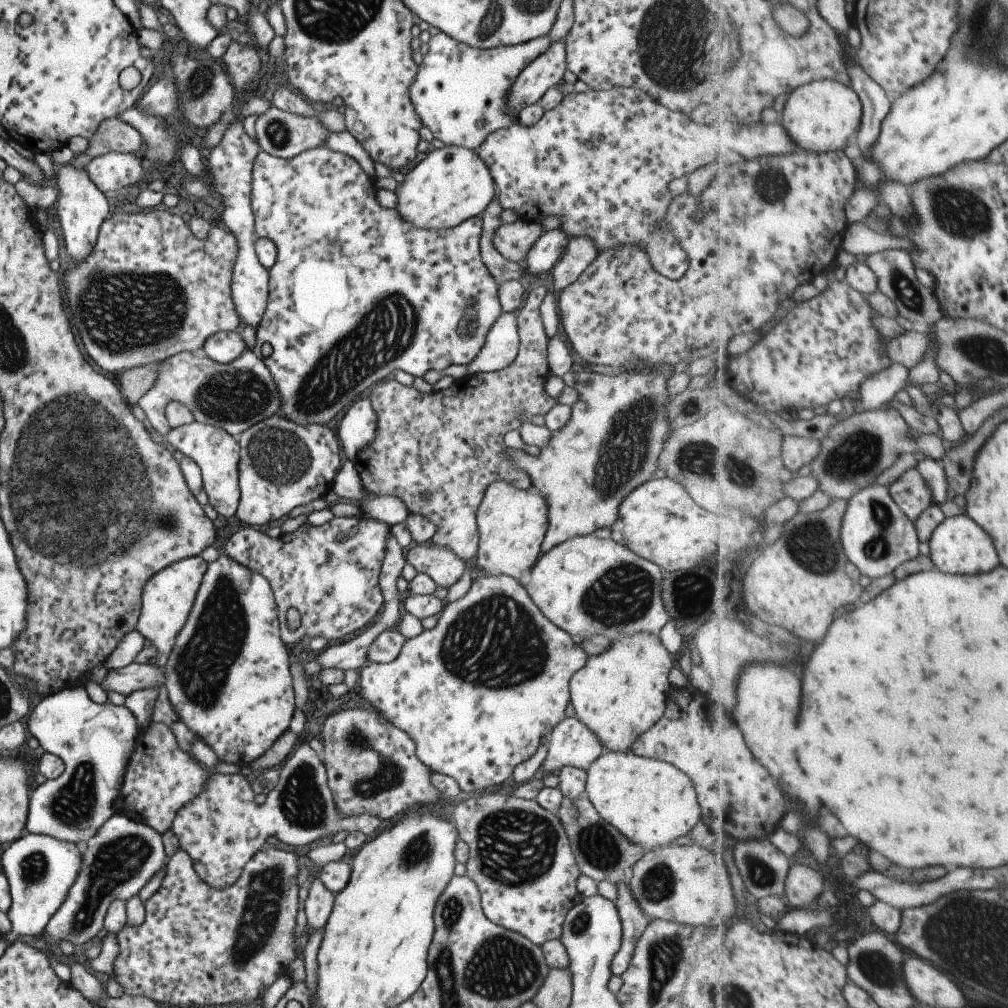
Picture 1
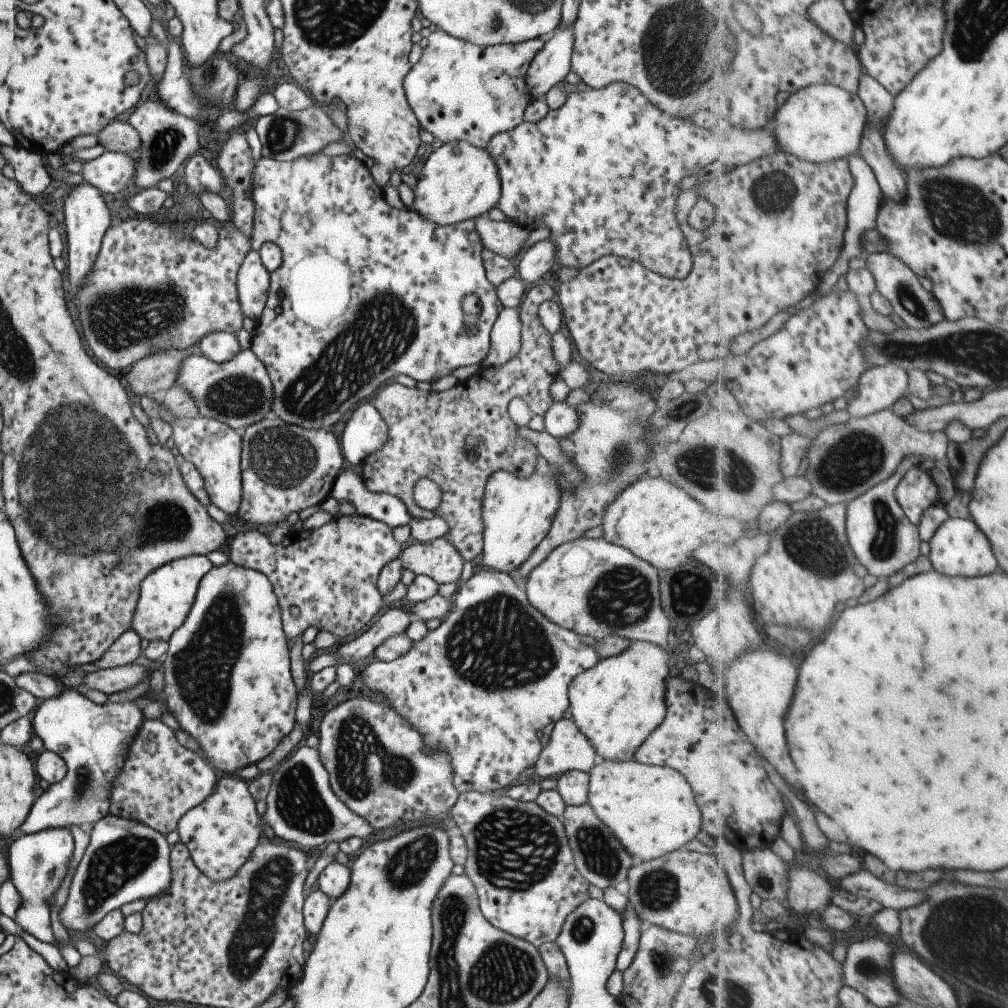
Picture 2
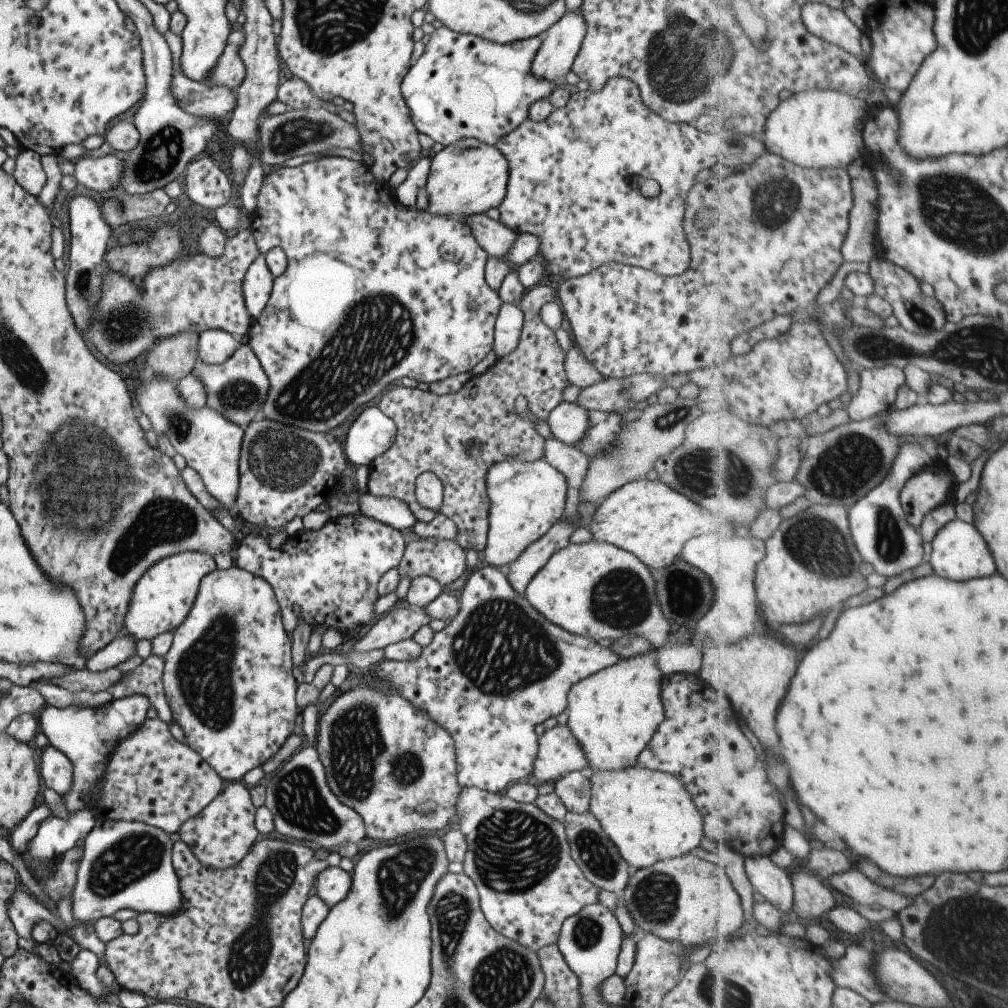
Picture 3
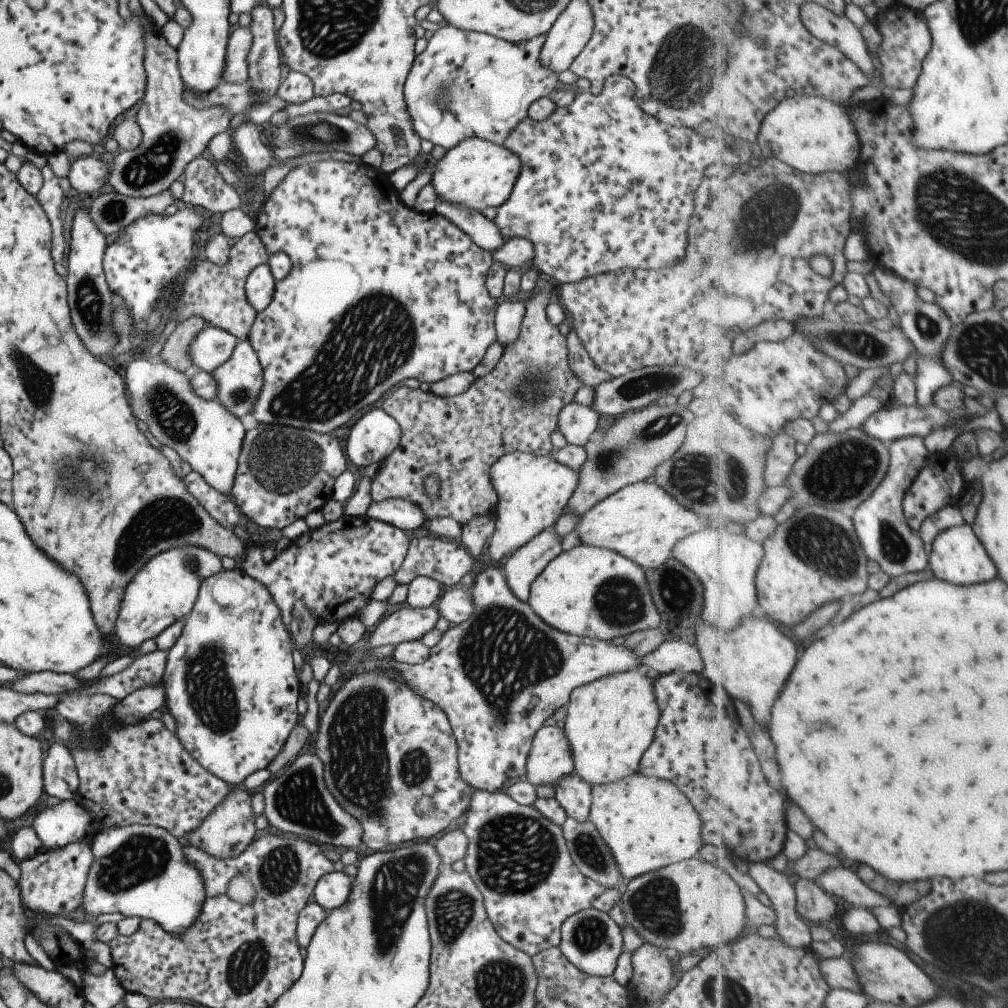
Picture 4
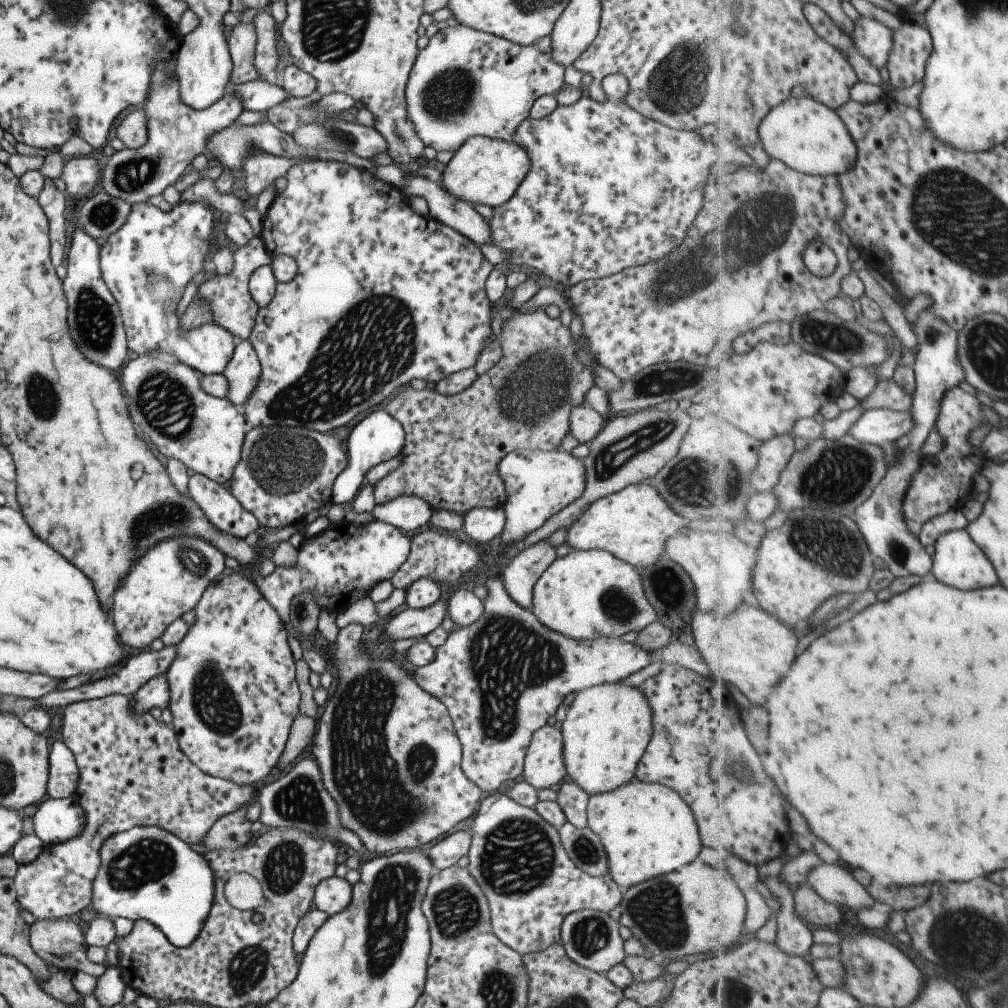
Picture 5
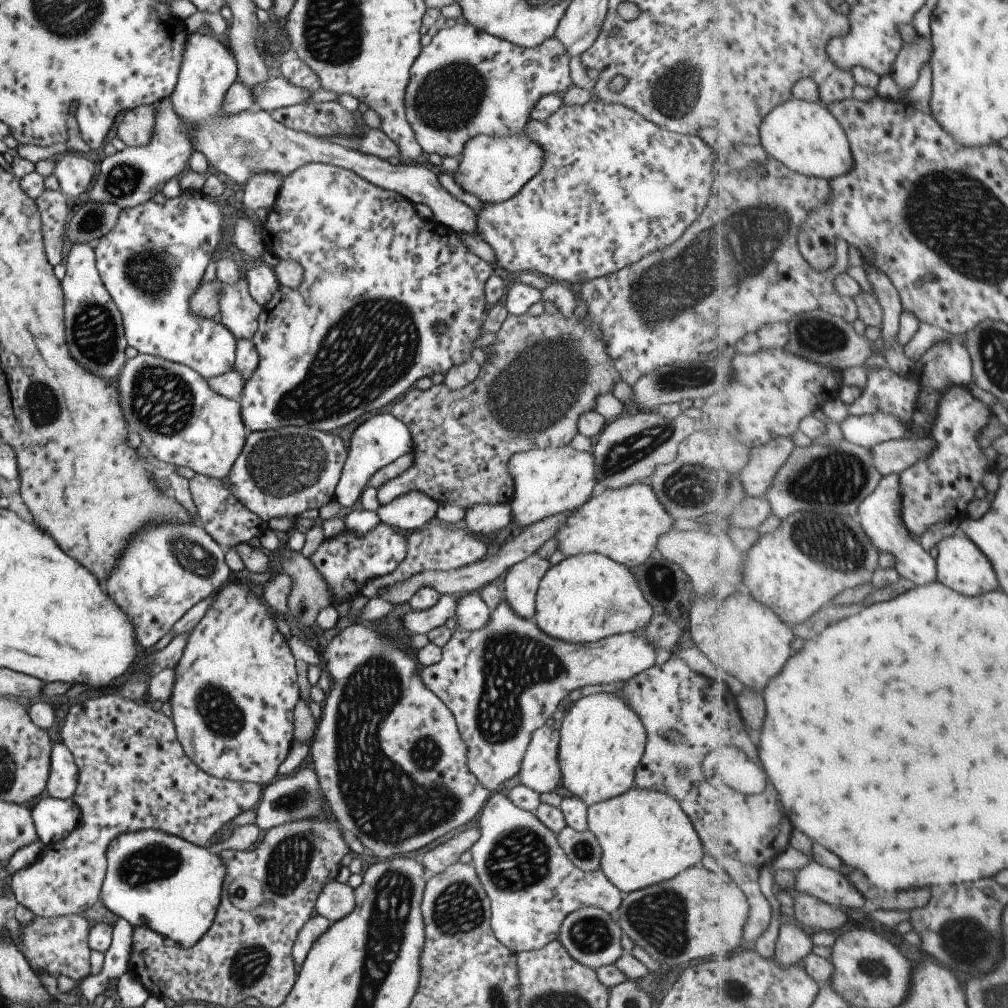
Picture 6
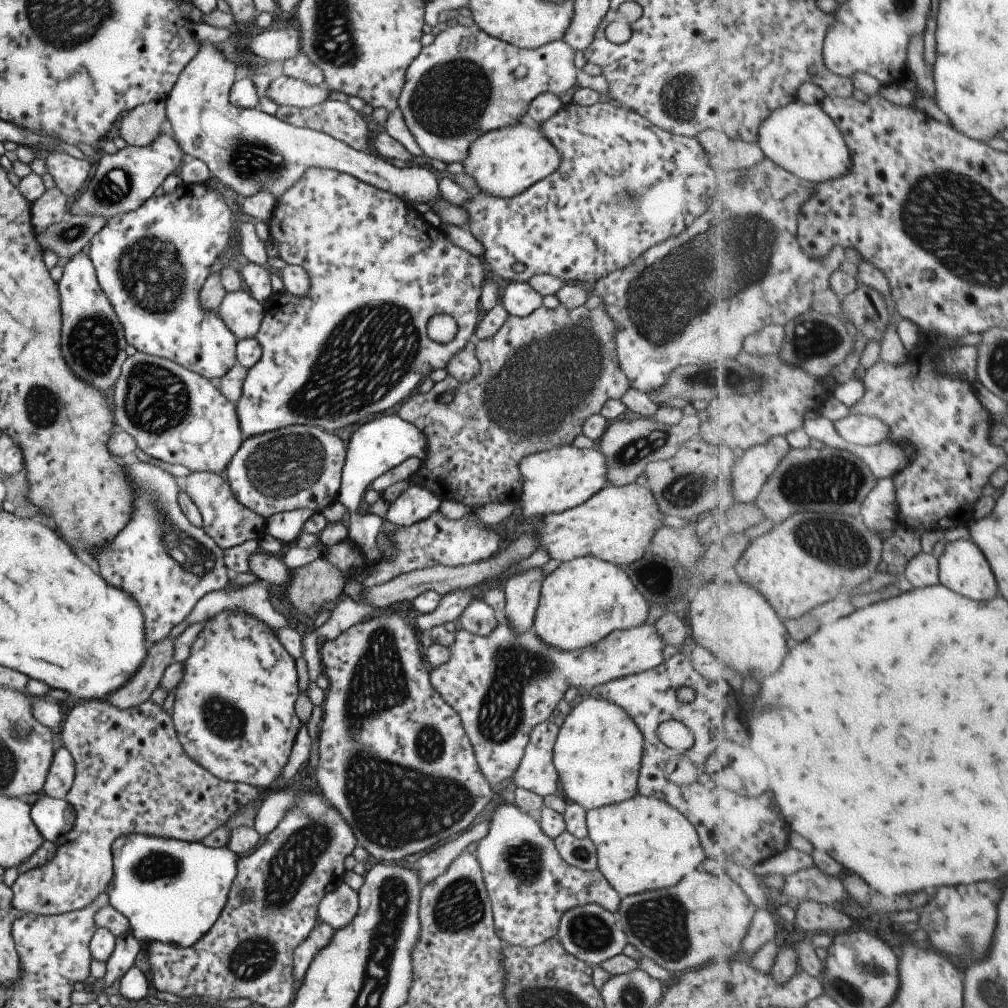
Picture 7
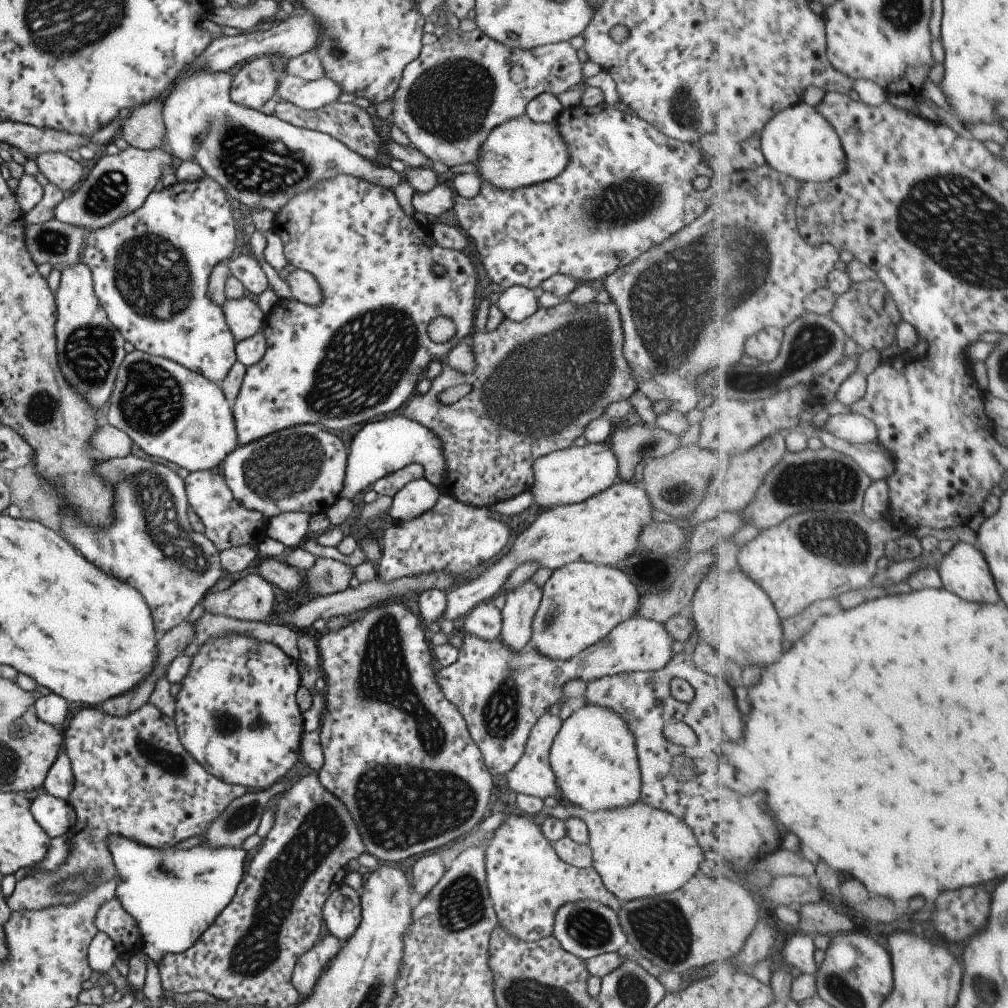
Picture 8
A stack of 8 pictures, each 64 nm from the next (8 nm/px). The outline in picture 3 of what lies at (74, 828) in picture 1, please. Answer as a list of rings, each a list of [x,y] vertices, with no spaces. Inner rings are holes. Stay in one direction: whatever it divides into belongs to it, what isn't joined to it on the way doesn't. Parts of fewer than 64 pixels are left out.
[[[131,695],[127,698],[113,699],[107,706],[95,709],[79,705],[57,708],[47,704],[40,709],[40,714],[37,714],[39,732],[45,735],[50,747],[64,754],[72,764],[70,791],[60,794],[67,815],[91,811],[92,800],[87,792],[87,785],[95,785],[104,776],[105,765],[112,757],[114,748],[125,737],[134,733],[146,719],[145,711],[148,706],[150,703],[144,696]],[[45,803],[33,807],[28,812],[28,815],[13,829],[13,832],[8,834],[8,844],[11,846],[13,852],[23,857],[23,852],[26,851],[28,842],[35,836],[40,822],[51,816],[51,810]]]

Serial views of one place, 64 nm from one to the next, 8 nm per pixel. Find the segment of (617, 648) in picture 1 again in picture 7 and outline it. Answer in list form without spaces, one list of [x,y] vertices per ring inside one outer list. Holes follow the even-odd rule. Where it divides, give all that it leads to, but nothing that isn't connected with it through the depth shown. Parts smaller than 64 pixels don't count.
[[[583,696],[563,717],[552,746],[560,800],[576,802],[588,811],[630,799],[637,793],[641,753],[641,731],[623,709],[599,697]]]

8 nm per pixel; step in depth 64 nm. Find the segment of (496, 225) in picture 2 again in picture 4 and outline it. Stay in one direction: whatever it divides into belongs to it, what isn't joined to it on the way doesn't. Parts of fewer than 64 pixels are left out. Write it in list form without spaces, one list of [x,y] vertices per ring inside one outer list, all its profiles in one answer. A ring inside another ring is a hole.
[[[436,198],[436,205],[432,212],[452,222],[471,239],[473,244],[489,254],[494,253],[505,244],[505,241],[508,241],[496,228],[494,222],[479,211],[463,210],[460,206],[442,203]]]

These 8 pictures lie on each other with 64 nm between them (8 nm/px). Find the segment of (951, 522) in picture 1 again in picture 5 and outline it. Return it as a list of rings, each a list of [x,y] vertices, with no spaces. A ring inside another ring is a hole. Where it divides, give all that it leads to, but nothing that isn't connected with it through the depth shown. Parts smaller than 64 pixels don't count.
[[[967,529],[952,530],[942,534],[934,544],[933,576],[949,586],[961,590],[975,590],[999,584],[999,576],[987,553]]]

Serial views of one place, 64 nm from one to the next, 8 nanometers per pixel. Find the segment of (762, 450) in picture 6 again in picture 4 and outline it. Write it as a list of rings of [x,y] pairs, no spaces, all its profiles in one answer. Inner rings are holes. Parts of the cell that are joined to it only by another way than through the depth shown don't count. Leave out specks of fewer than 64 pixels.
[[[785,433],[774,436],[771,450],[766,458],[765,488],[785,485],[799,457],[797,441],[792,436],[787,436]]]

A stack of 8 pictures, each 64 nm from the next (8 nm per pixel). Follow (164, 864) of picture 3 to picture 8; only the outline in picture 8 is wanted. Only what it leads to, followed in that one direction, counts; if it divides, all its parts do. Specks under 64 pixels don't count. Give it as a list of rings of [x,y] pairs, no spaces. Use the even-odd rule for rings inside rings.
[[[119,835],[108,837],[106,846],[113,859],[114,872],[118,873],[114,897],[135,921],[142,936],[140,950],[155,965],[165,955],[187,950],[207,930],[234,897],[249,858],[237,847],[155,848]]]

